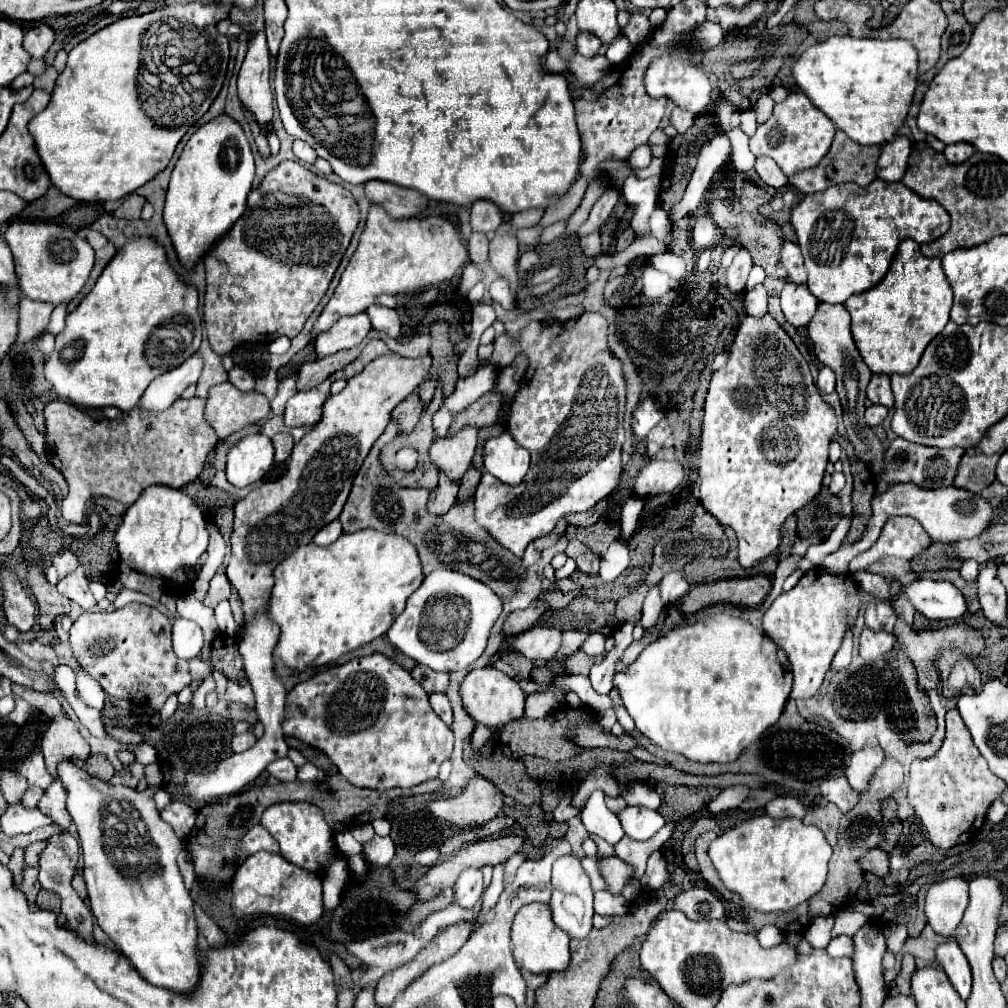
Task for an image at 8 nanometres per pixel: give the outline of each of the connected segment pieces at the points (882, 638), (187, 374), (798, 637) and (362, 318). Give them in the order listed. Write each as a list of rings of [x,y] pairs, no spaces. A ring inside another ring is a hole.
[[[868,627],[862,629],[860,635],[860,655],[864,661],[876,661],[882,655],[886,655],[888,651],[892,651],[896,639],[892,633],[884,633],[884,631],[872,631]]]
[[[196,353],[184,365],[178,365],[176,369],[172,369],[172,373],[164,373],[164,377],[156,377],[156,381],[152,381],[144,391],[138,407],[146,411],[168,409],[176,399],[180,399],[180,393],[190,383],[198,381],[202,367],[204,367],[204,361]]]
[[[820,567],[808,571],[796,583],[796,587],[792,587],[786,593],[780,593],[776,601],[770,605],[770,609],[764,615],[762,627],[764,633],[788,655],[794,673],[794,685],[790,693],[792,699],[808,699],[816,695],[842,643],[846,617],[850,609],[858,607],[860,607],[858,585],[846,577],[832,577]]]
[[[358,313],[352,317],[340,317],[340,321],[336,321],[332,325],[332,329],[328,329],[316,337],[316,341],[314,341],[316,353],[318,353],[318,357],[326,357],[326,355],[332,355],[342,349],[352,349],[368,335],[370,329],[372,329],[372,325],[370,325],[366,313]]]

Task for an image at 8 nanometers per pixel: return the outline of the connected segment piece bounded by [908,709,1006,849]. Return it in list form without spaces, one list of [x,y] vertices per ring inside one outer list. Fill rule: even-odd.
[[[950,709],[946,719],[948,729],[942,747],[934,757],[914,759],[908,779],[908,803],[920,823],[928,829],[932,845],[938,849],[950,849],[958,843],[972,841],[984,823],[988,807],[1006,787],[1006,783],[988,769],[988,763],[976,749],[958,709]]]

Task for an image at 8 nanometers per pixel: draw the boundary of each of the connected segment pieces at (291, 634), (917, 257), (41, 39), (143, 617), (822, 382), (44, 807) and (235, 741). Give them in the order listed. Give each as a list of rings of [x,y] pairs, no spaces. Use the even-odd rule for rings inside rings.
[[[372,529],[342,533],[342,537],[328,547],[308,543],[306,547],[300,547],[288,555],[274,569],[274,577],[276,583],[270,597],[270,617],[282,629],[274,657],[298,671],[304,671],[306,667],[322,667],[344,653],[382,637],[392,627],[392,621],[404,611],[406,599],[424,581],[416,547],[412,547],[406,537]]]
[[[912,239],[900,243],[886,277],[872,289],[850,297],[844,303],[852,317],[854,343],[872,373],[912,371],[926,345],[946,327],[952,309],[952,289],[942,271],[940,259],[928,259]]]
[[[40,23],[38,27],[28,29],[28,37],[24,39],[24,49],[28,49],[32,59],[42,59],[52,43],[54,43],[54,31],[48,25]]]
[[[128,603],[116,611],[80,615],[68,631],[68,641],[76,661],[108,695],[158,711],[172,693],[180,693],[192,681],[188,661],[172,651],[170,635],[170,619],[156,607]]]
[[[828,367],[820,369],[818,379],[816,379],[816,387],[820,389],[820,393],[824,393],[824,395],[832,393],[834,391],[834,385],[836,385],[836,377],[834,377],[832,369],[828,369]]]
[[[52,781],[48,785],[48,789],[44,791],[38,809],[46,815],[50,815],[54,819],[56,825],[60,825],[62,829],[68,829],[68,825],[72,823],[70,813],[66,811],[66,795],[64,795],[64,787],[60,785],[60,781]]]
[[[252,731],[234,735],[234,737],[232,737],[232,751],[234,751],[234,753],[242,753],[242,751],[250,749],[254,743],[256,743],[256,737],[252,735]]]

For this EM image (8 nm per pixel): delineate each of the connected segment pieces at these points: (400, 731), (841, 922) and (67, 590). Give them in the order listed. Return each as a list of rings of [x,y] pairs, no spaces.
[[[382,653],[356,657],[340,667],[330,667],[308,681],[298,683],[286,699],[288,711],[284,711],[284,733],[324,751],[338,767],[340,775],[356,787],[384,791],[392,787],[420,785],[434,779],[440,763],[452,753],[454,735],[450,727],[444,725],[444,721],[440,721],[440,717],[436,717],[430,709],[428,693],[406,669]]]
[[[840,911],[835,914],[835,922],[832,929],[832,937],[838,935],[847,935],[852,937],[868,919],[862,913],[854,913],[854,911]]]
[[[82,565],[72,575],[68,575],[66,579],[62,579],[58,583],[58,591],[62,595],[66,595],[70,601],[78,603],[82,609],[92,609],[96,605],[96,599],[92,597],[90,589],[88,589],[88,577],[86,577]]]

